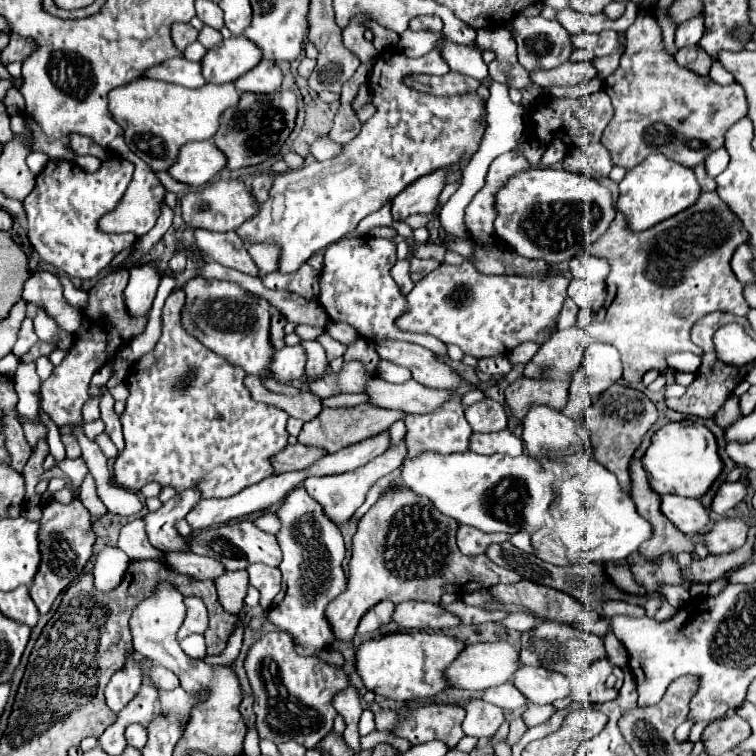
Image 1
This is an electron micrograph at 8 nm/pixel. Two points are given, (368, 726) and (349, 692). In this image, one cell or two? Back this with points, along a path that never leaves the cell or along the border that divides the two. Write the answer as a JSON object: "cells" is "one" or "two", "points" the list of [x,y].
{"cells":"two","points":[[361,736],[361,734],[359,733],[359,721],[362,712],[365,710],[366,706]]}

